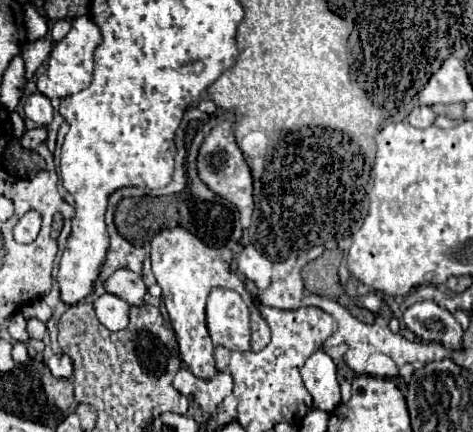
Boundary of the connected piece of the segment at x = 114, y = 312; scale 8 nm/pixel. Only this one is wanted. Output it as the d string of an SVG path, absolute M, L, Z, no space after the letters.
M106 293L94 301L94 309L96 309L96 317L108 331L118 333L128 327L130 305L124 299L120 299L112 293Z

